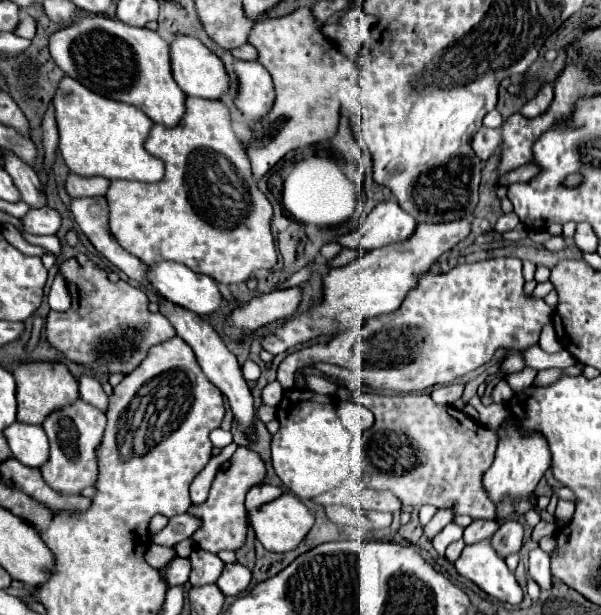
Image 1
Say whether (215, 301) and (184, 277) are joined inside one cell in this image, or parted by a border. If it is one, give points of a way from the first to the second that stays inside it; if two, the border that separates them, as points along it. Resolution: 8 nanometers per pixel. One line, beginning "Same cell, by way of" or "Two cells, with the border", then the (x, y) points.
Same cell, by way of (206, 303)

